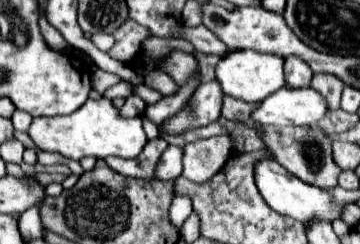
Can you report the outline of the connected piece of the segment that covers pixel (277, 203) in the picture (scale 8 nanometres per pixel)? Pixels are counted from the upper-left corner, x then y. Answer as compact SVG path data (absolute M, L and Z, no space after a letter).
M260 159L256 165L254 165L254 179L256 179L256 185L262 193L262 197L266 199L266 203L278 211L278 213L284 213L284 215L290 215L294 219L298 219L300 223L310 223L312 219L324 219L324 221L334 221L336 217L340 217L340 211L342 207L336 207L332 205L332 199L326 191L314 187L314 185L308 185L304 181L300 181L298 177L290 175L280 163L276 163L274 159Z

